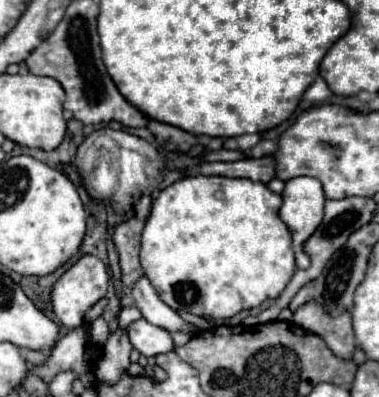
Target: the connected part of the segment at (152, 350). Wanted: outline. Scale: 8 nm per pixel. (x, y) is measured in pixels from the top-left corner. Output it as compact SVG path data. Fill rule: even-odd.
M140 318L128 326L132 346L144 356L158 356L174 350L174 340L168 330Z

